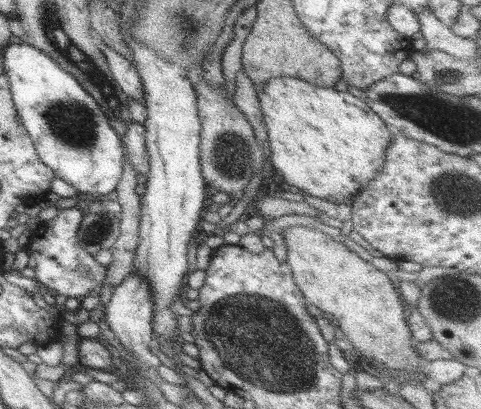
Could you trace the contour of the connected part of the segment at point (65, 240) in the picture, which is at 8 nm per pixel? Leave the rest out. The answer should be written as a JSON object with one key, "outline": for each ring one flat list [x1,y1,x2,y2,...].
{"outline":[[78,208,60,210,58,216,51,221,41,222,34,230,26,251,34,258,36,266,33,267,36,281,42,288,46,288,53,294,62,294,68,298,84,296,100,287,105,279,107,268,86,252,79,243,77,237,80,224,83,222,83,214]]}

